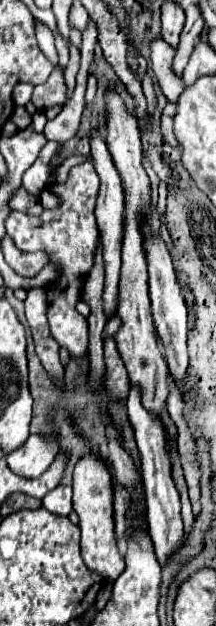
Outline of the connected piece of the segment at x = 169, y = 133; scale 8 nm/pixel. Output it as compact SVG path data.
M167 101L165 109L163 109L163 115L161 115L161 135L163 139L169 143L169 145L177 145L177 139L173 135L173 115L175 115L175 103Z

